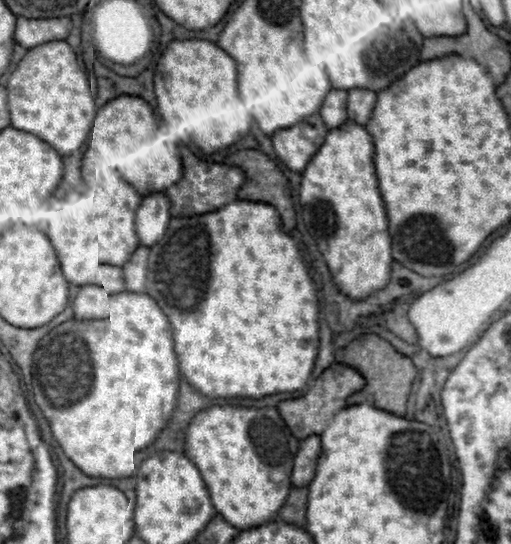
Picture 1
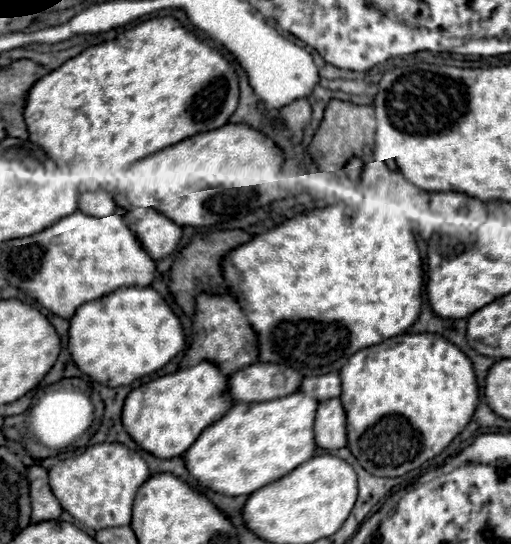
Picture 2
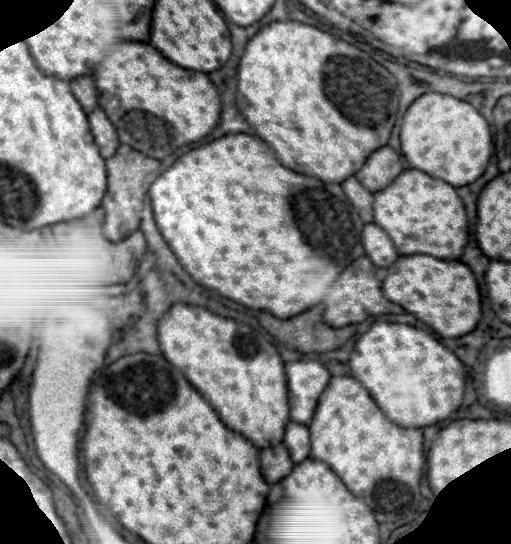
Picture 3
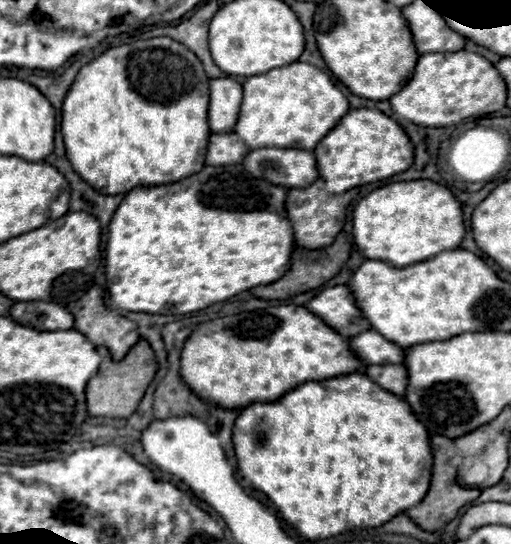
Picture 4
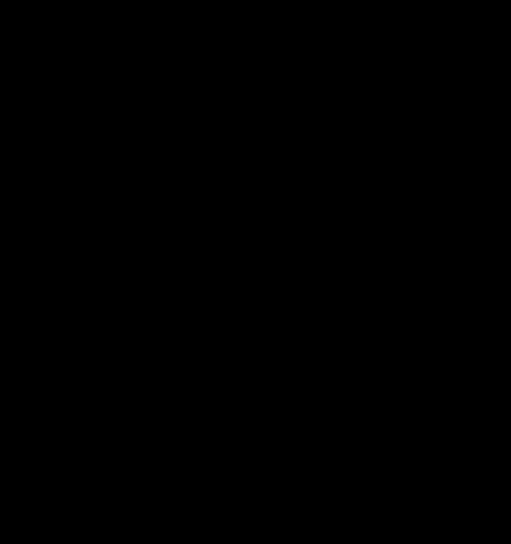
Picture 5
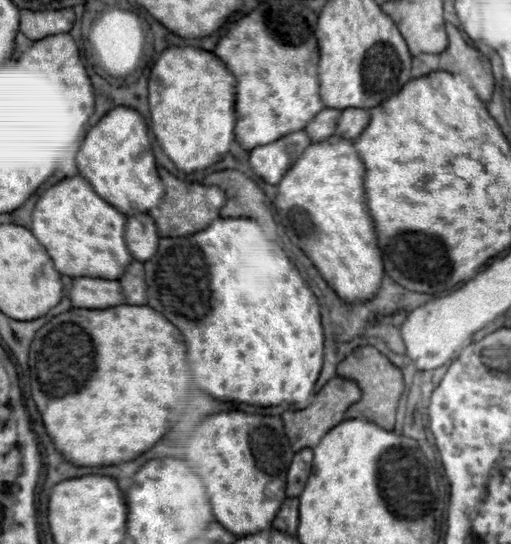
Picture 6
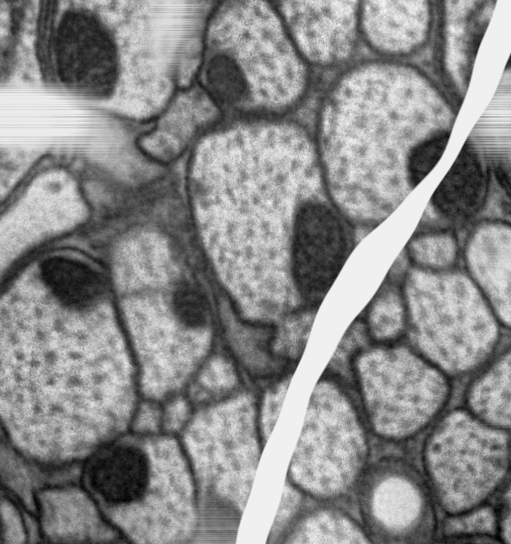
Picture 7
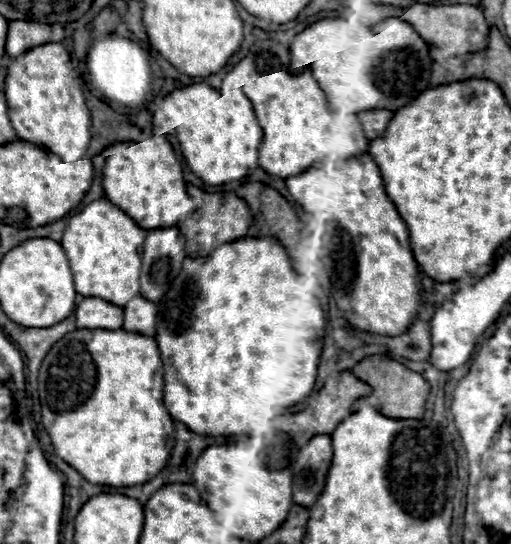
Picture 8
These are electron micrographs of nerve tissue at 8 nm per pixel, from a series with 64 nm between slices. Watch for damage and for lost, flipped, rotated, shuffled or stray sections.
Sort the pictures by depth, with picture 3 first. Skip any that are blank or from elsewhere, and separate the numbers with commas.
3, 6, 1, 7, 2, 4, 8

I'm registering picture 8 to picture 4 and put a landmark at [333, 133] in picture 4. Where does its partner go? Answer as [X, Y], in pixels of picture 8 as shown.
[130, 209]

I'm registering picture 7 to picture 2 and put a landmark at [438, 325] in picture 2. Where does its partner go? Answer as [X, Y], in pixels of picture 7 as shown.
[312, 94]

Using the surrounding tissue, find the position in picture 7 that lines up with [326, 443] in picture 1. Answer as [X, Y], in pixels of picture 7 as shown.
[171, 81]

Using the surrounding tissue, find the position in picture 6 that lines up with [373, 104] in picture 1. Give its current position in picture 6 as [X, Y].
[367, 126]

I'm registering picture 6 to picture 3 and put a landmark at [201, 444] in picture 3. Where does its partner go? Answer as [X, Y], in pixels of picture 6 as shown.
[401, 179]

